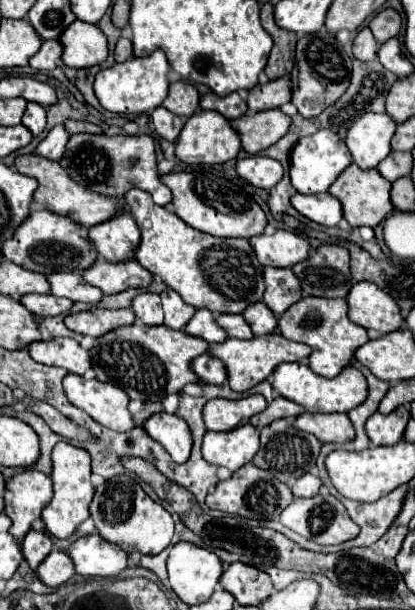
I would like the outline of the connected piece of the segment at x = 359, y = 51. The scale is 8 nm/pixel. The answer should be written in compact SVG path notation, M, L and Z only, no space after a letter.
M363 28L353 40L353 56L357 60L375 60L377 48L379 48L379 44L377 44L375 36L369 32L369 28Z

